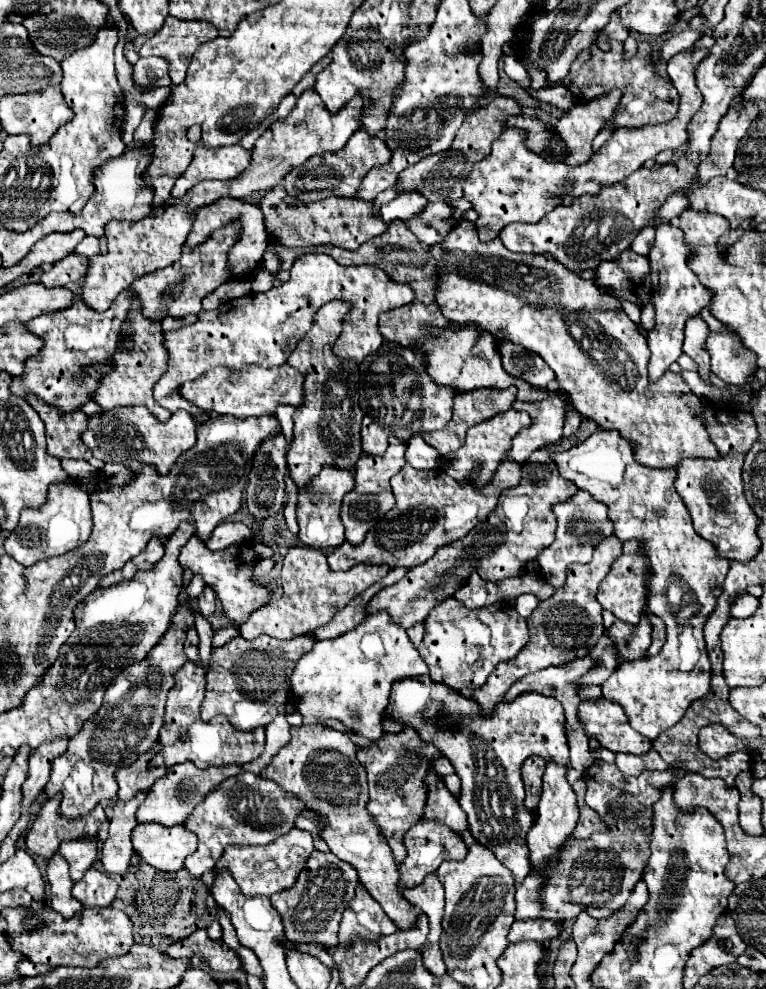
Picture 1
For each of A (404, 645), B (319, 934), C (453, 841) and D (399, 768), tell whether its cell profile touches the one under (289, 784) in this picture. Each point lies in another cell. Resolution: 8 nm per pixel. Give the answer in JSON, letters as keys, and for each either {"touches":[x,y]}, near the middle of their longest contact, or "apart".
{"A":{"touches":[312,724]},"B":{"touches":[356,873]},"C":{"touches":[399,877]},"D":{"touches":[371,814]}}

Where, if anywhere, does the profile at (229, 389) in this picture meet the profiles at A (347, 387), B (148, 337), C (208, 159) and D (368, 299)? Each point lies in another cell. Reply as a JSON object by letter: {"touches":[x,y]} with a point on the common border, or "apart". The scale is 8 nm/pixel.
{"A":{"touches":[303,381]},"B":"apart","C":"apart","D":{"touches":[214,367]}}

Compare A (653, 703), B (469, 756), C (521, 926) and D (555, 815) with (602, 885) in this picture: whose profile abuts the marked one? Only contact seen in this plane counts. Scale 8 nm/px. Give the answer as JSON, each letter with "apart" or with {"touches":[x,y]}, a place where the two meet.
{"A":"apart","B":{"touches":[524,877]},"C":{"touches":[537,918]},"D":{"touches":[552,857]}}

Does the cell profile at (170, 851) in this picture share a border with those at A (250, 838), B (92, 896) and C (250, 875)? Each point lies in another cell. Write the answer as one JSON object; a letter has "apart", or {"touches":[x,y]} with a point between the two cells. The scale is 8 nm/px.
{"A":{"touches":[196,845]},"B":"apart","C":"apart"}

